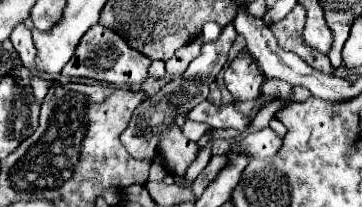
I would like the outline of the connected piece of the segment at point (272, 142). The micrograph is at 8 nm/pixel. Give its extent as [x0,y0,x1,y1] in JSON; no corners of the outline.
[233,126,281,158]

